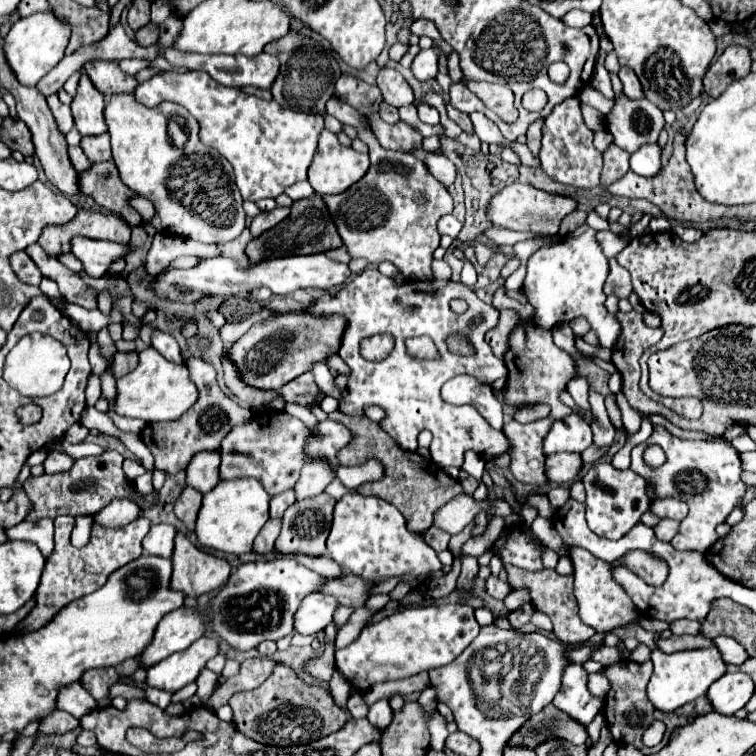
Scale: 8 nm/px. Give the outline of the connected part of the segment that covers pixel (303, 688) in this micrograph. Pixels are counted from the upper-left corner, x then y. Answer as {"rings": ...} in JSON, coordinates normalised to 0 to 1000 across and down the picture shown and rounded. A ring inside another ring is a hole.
{"rings":[[[366,878],[343,910],[311,918],[303,926],[303,934],[308,937],[311,963],[327,976],[353,987],[409,984],[440,971],[456,958],[459,950],[464,950],[462,939],[448,937],[435,915],[422,907],[401,905],[390,889],[374,878]]]}

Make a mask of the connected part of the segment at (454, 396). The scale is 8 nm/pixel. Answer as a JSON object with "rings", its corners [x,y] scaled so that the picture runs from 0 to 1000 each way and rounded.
{"rings":[[[623,497],[597,500],[583,513],[583,524],[589,532],[597,532],[597,534],[626,534],[655,569],[665,569],[663,532],[657,529],[657,524],[647,511],[634,508],[628,500]]]}

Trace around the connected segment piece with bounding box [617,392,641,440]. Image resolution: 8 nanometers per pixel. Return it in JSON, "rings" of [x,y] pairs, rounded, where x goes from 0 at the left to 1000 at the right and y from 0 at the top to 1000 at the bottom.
{"rings":[[[824,519],[816,521],[816,534],[819,534],[819,542],[821,542],[821,556],[824,556],[824,563],[829,569],[829,582],[845,571],[845,563],[848,563],[848,545],[837,542],[832,534],[829,534],[829,526],[824,524]]]}

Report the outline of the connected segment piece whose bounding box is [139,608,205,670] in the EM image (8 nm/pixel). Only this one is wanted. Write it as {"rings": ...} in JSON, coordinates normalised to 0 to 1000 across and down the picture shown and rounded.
{"rings":[[[229,807],[208,825],[200,852],[184,865],[184,881],[189,886],[200,884],[202,878],[213,876],[216,870],[226,868],[229,862],[250,857],[258,847],[266,844],[271,833],[269,815],[258,812],[255,807]]]}

